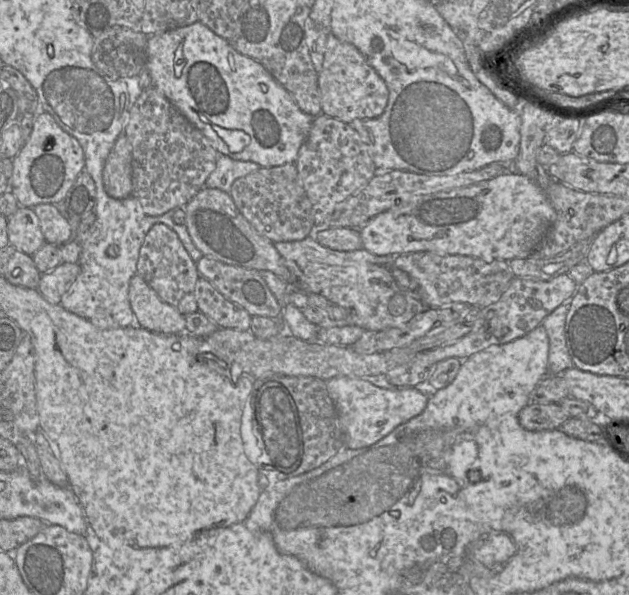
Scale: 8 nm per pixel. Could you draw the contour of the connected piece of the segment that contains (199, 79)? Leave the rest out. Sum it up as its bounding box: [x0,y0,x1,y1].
[146,21,314,167]

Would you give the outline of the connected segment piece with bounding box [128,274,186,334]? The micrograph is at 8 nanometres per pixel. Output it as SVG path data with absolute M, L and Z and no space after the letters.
M138 274L129 284L129 302L135 315L135 324L160 334L181 334L186 330L185 316L162 301Z

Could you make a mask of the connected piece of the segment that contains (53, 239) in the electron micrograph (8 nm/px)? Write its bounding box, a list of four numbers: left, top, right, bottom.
[32,204,73,246]

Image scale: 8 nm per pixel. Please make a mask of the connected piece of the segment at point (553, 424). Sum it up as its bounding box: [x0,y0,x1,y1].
[518,403,568,431]

